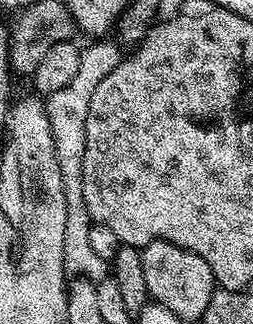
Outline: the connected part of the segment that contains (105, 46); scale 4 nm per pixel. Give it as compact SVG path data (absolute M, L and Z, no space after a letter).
M96 40L93 46L84 46L80 51L82 61L78 73L70 79L66 88L47 95L45 110L50 120L51 134L54 136L55 155L58 158L59 171L62 173L63 192L66 199L66 229L63 241L64 270L68 274L83 274L90 280L99 280L107 275L108 264L91 247L90 228L93 221L86 209L83 197L82 163L86 148L86 115L90 100L98 84L118 68L122 57L121 47L115 41Z

